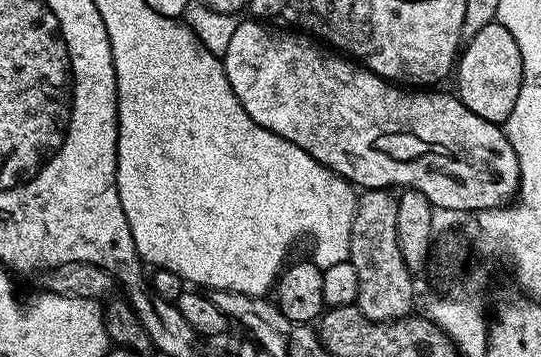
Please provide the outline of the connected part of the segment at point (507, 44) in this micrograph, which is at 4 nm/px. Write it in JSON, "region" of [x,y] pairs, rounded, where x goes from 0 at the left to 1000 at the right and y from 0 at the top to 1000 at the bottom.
{"region":[[[919,56],[893,76],[874,106],[861,115],[839,193],[843,249],[850,283],[876,322],[891,322],[906,345],[930,353],[950,289],[957,289],[957,255],[965,244],[965,143],[950,120],[950,98],[935,87]]]}

